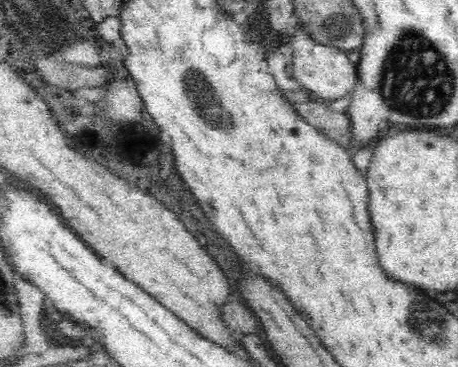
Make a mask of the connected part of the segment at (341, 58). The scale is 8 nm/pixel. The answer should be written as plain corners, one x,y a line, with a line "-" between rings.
301,23
295,25
295,33
290,38
290,49
293,62
291,73
300,83
300,88
305,89
312,99
331,102
353,93
358,83
357,68
343,50
313,41
313,38
301,29

